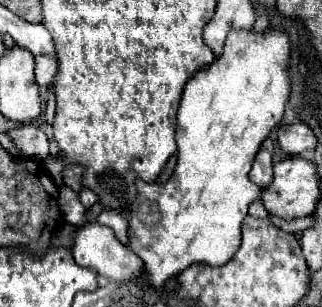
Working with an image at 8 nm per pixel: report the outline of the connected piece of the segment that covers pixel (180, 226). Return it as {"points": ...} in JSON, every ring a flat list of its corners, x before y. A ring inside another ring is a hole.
{"points":[[230,30,222,56,210,66,198,70,196,76,188,80,178,108,178,164,174,176,166,184,148,184,136,180,138,196,132,204,130,216,132,252,146,264,148,280,154,288,164,286,170,276,180,274,188,264,226,264,236,254,236,248,240,248,242,222,248,214,248,206,262,200,262,188,250,182,248,172,262,142,284,116,290,98,288,68,290,38,286,30]]}

